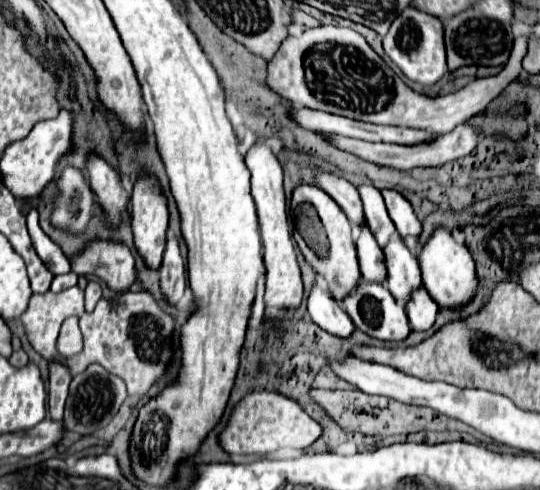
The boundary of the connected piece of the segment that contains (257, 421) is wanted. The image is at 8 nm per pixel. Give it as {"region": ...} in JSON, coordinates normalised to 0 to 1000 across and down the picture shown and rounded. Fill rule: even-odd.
{"region":[[[515,802],[459,806],[433,835],[422,871],[407,888],[411,912],[426,929],[489,933],[511,916],[567,916],[596,888],[596,871],[541,814]]]}

